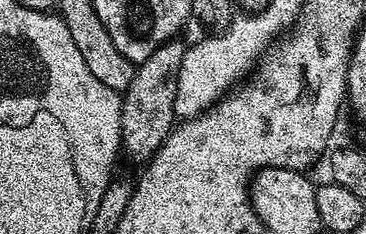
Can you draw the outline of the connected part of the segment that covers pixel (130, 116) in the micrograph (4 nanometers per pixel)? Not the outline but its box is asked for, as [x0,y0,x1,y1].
[121,40,186,164]

